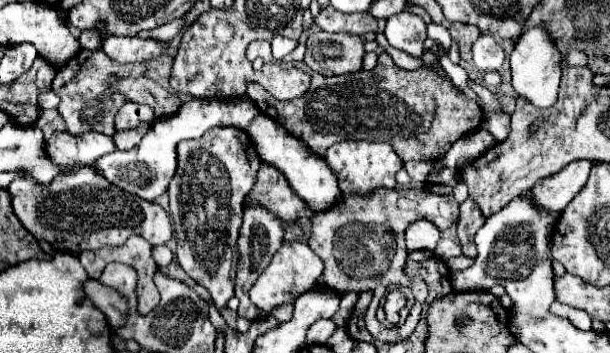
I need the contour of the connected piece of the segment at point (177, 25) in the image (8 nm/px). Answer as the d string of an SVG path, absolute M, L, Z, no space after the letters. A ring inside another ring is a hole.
M177 18L161 28L155 28L155 32L141 32L141 38L157 38L157 40L171 40L185 28L185 18Z

